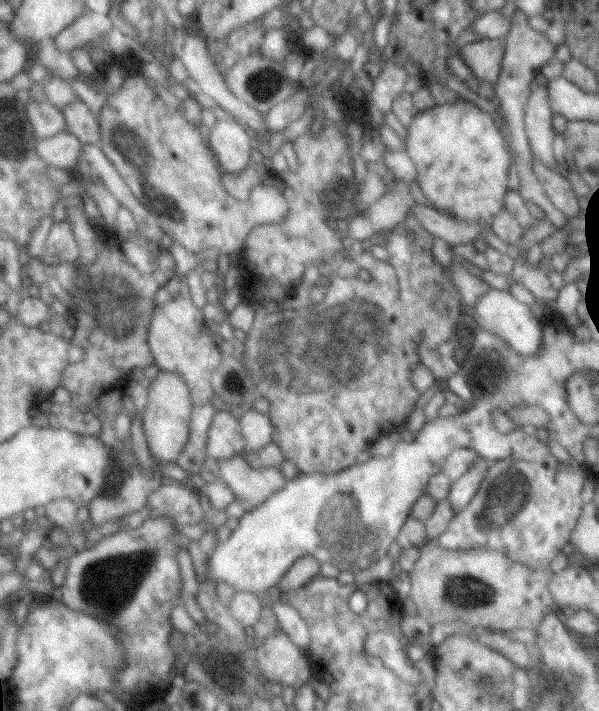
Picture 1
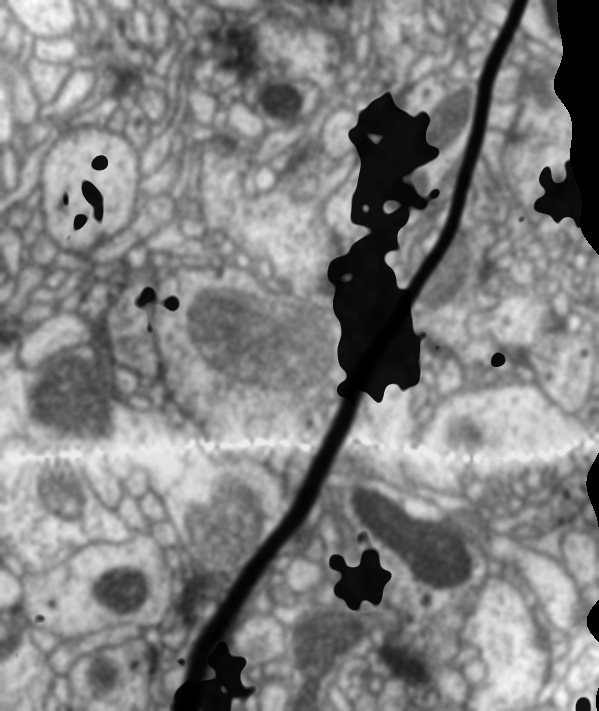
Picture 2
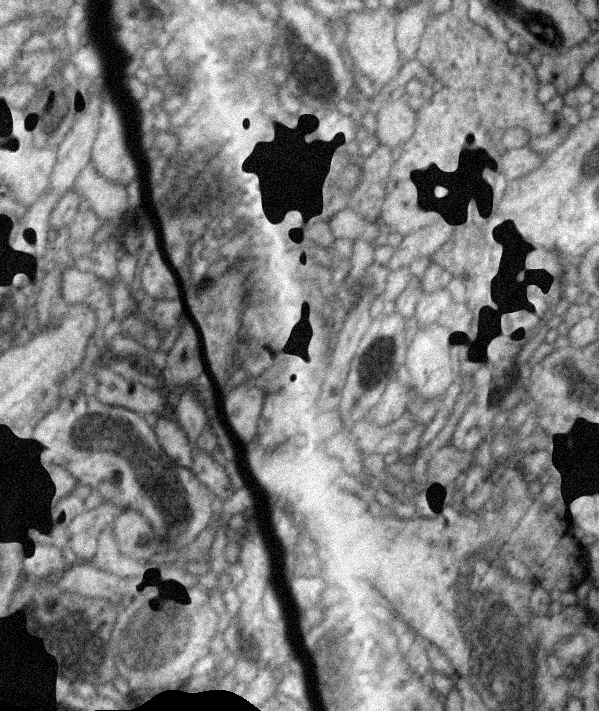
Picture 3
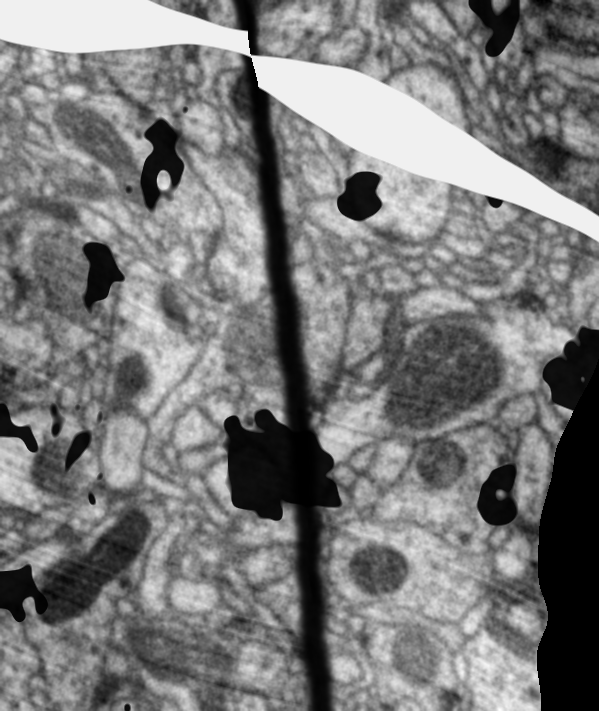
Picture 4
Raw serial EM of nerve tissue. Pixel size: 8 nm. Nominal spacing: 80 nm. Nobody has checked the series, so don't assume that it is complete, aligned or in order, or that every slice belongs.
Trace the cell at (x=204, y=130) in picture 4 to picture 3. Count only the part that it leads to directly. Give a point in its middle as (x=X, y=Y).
(x=394, y=121)

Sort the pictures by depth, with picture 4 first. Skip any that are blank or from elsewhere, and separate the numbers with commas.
4, 2, 1, 3

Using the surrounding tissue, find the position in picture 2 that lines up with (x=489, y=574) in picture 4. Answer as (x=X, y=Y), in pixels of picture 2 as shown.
(x=20, y=597)

